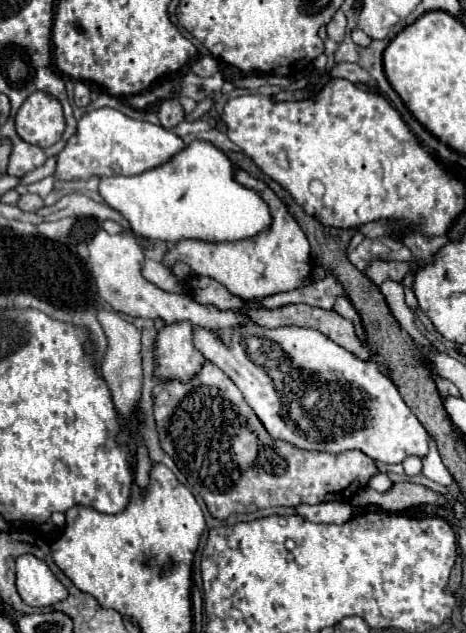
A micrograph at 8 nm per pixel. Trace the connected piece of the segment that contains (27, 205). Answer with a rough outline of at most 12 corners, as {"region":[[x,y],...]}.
{"region":[[23,194],[17,206],[23,212],[43,208],[43,198]]}

